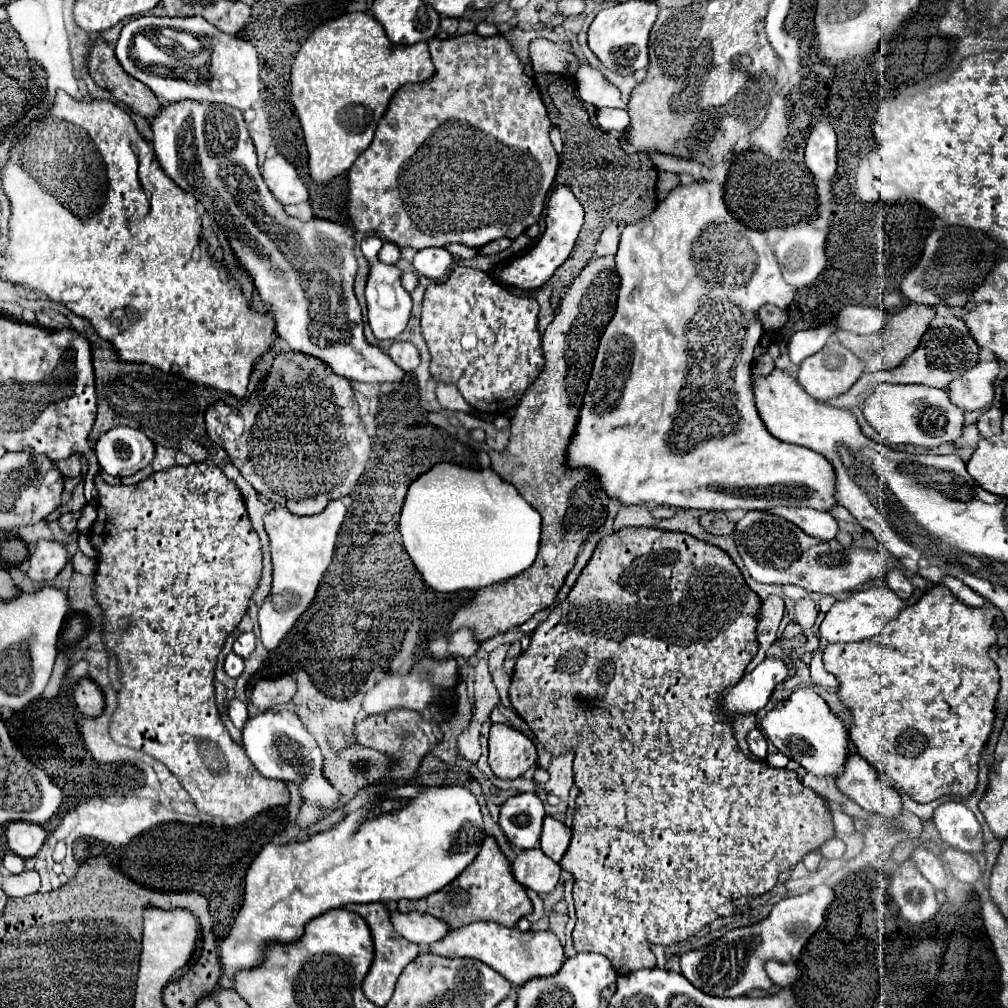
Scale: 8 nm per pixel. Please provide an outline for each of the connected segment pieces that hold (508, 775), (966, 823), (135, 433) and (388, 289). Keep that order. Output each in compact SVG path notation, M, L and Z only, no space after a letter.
M492 724L488 738L488 764L498 778L514 780L536 762L536 746L528 736L508 724Z
M950 800L940 804L934 810L932 822L948 846L970 854L982 852L982 826L974 812L962 802Z
M116 426L98 438L94 452L106 474L130 476L152 462L154 444L142 430Z
M366 236L360 244L360 250L364 254L364 258L368 260L370 264L370 274L368 274L368 282L366 282L366 302L368 302L368 322L370 322L370 328L374 332L374 336L378 340L394 340L408 324L408 318L410 318L410 310L412 310L412 298L410 294L404 290L402 282L400 282L400 276L402 276L402 270L398 266L388 266L384 262L380 262L378 258L378 252L382 248L382 240L378 236Z

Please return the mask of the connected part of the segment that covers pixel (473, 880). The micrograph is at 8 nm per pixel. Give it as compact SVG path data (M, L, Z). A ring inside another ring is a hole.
M486 836L474 864L470 864L452 884L448 884L448 888L442 888L440 892L434 892L432 896L420 900L400 900L398 910L400 912L418 910L432 914L438 920L444 920L450 930L478 920L492 920L506 928L514 928L520 918L532 912L532 902L526 896L526 888L514 880L510 862L500 852L496 840L492 836Z

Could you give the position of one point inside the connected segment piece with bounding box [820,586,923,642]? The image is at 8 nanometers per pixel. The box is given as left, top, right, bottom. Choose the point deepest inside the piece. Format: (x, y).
(863, 614)

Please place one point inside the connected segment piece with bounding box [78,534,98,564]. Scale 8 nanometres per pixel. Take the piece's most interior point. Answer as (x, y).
(85, 545)

